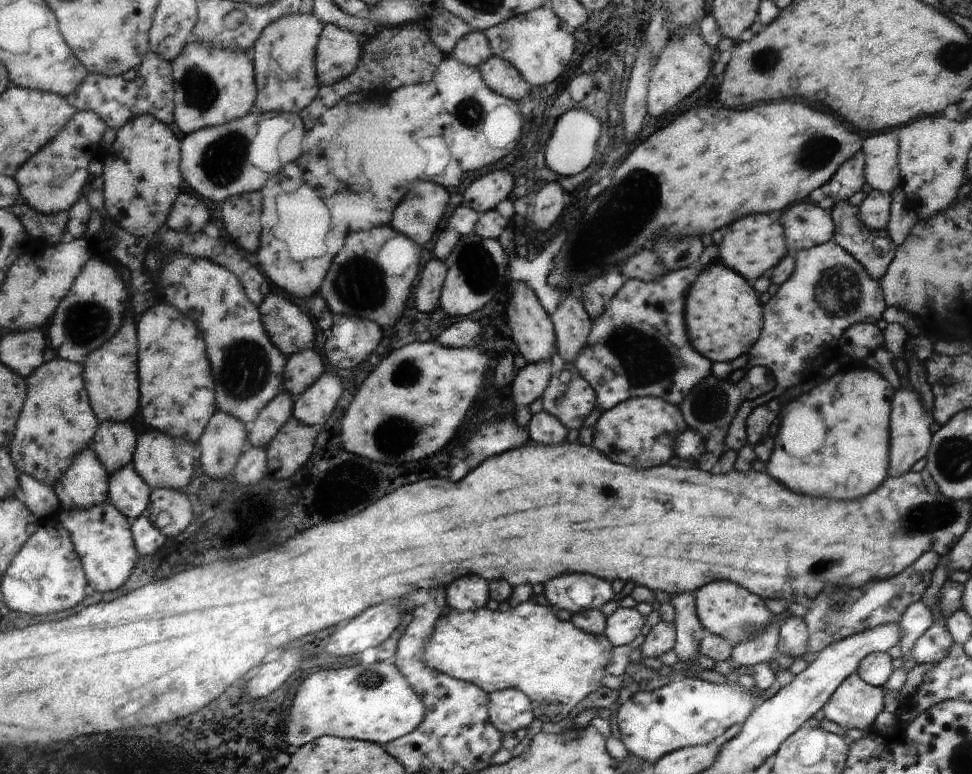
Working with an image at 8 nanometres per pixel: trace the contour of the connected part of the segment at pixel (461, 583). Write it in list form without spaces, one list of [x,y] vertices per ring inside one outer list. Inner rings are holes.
[[[463,576],[463,580],[455,580],[451,588],[447,588],[447,602],[457,612],[465,610],[481,610],[487,608],[491,600],[491,584],[479,576]]]

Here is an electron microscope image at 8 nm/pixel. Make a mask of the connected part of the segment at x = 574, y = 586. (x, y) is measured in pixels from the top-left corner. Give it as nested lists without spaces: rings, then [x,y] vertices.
[[[583,574],[559,576],[545,586],[543,594],[551,608],[567,610],[571,616],[579,610],[601,610],[615,596],[611,584]]]

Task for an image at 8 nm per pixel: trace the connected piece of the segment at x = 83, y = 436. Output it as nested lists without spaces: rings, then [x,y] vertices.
[[[63,358],[43,362],[27,378],[27,404],[23,406],[23,416],[19,416],[17,436],[11,442],[15,468],[19,474],[29,474],[41,484],[57,488],[57,480],[75,464],[77,456],[95,444],[99,424],[87,394],[85,364]]]

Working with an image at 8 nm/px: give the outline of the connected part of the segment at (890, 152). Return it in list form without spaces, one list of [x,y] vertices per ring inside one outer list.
[[[897,130],[869,134],[863,142],[865,186],[879,194],[891,196],[901,182],[899,174],[899,138]]]

